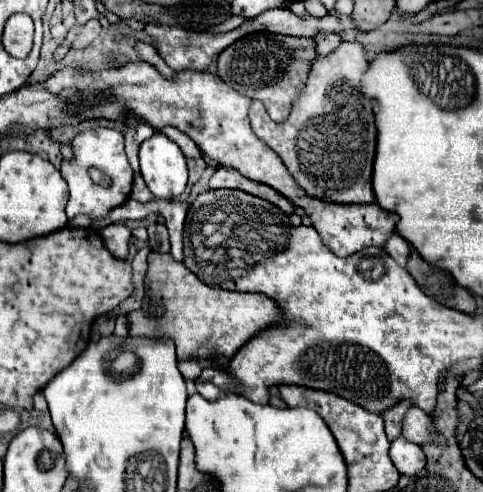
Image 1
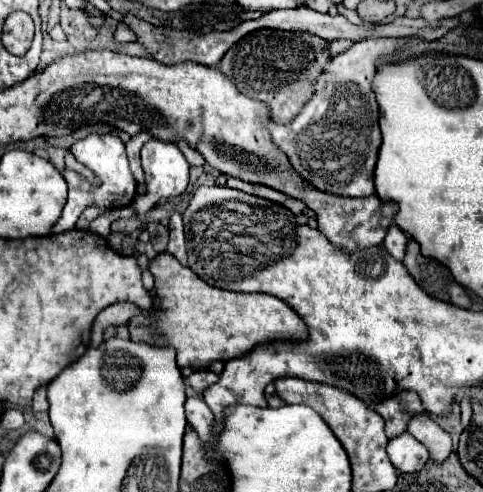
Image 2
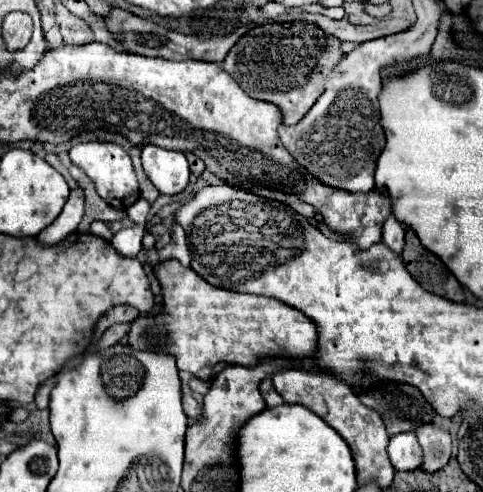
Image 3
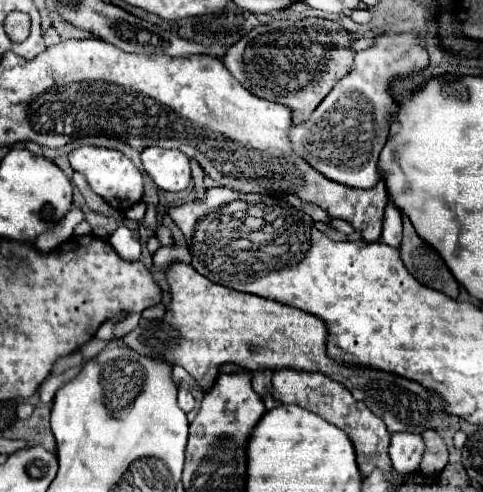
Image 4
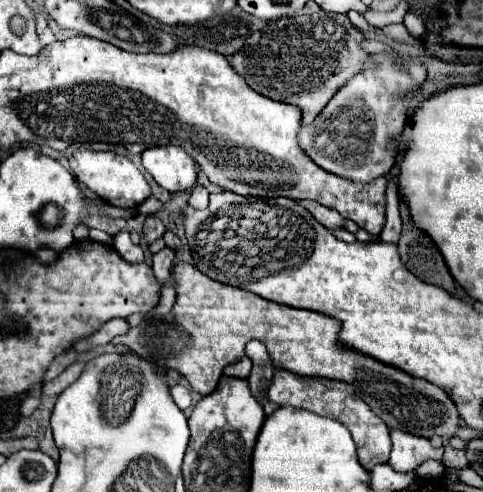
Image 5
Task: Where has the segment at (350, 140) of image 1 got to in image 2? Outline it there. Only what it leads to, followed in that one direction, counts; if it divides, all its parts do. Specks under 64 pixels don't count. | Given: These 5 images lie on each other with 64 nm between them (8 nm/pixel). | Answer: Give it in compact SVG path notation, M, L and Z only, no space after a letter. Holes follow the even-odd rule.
M396 38L352 42L346 52L330 58L316 78L312 98L290 124L266 124L272 142L288 156L292 168L314 188L346 198L366 198L374 194L372 174L382 136L378 128L378 104L370 84L378 60L404 42L406 40Z

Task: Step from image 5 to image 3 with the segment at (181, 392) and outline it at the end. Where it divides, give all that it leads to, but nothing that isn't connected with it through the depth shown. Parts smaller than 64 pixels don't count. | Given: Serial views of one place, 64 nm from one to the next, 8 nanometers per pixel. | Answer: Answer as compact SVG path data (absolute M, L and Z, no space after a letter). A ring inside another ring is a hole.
M184 394L182 404L184 404L184 412L186 412L188 418L194 418L194 420L202 418L202 406L190 394Z

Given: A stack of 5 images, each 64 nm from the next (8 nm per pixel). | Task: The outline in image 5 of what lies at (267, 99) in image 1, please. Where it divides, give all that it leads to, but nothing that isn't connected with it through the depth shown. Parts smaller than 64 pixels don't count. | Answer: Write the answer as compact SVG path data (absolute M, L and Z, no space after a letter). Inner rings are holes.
M318 10L268 22L262 30L250 34L228 62L252 90L276 102L298 106L302 110L302 124L312 124L340 84L360 72L360 64L368 58L368 54L360 50L362 40L364 34L352 26L346 14Z

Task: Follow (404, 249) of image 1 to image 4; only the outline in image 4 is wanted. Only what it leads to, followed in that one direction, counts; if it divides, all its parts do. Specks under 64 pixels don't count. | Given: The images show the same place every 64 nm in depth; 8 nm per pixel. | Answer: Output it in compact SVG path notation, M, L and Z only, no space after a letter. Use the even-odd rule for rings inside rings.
M392 204L386 206L384 228L382 228L382 238L380 240L384 244L392 246L392 248L398 248L400 242L402 242L402 218L400 218L400 212Z

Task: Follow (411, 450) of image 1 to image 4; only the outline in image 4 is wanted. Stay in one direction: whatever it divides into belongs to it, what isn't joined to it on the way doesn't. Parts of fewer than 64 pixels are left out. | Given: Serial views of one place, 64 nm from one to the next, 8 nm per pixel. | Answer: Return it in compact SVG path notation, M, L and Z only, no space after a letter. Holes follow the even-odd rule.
M398 432L392 434L390 442L390 458L392 458L392 468L400 474L412 474L418 470L422 452L424 452L424 442L420 434L410 434L410 432Z

